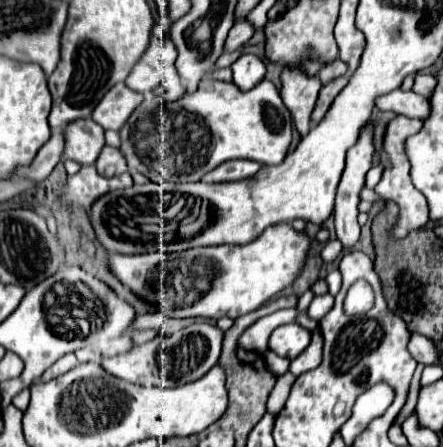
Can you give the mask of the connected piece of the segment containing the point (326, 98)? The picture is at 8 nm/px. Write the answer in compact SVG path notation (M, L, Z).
M346 74L346 76L342 76L342 78L336 78L336 80L332 80L330 84L326 84L326 86L320 90L320 96L318 96L316 108L314 108L314 112L312 112L312 126L316 126L316 124L324 118L326 110L330 108L330 104L332 104L332 102L334 102L334 98L338 96L338 92L346 86L348 78L350 78L348 74Z

